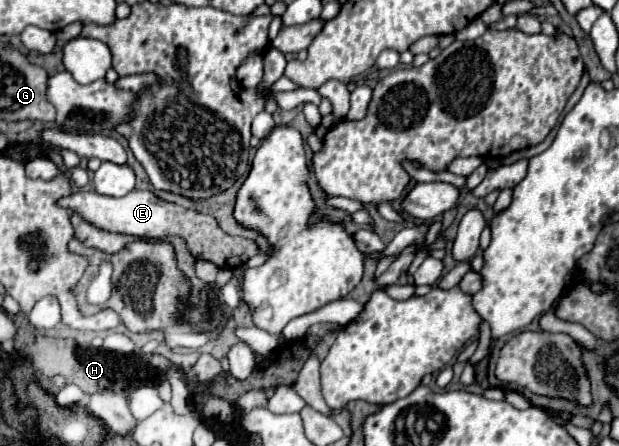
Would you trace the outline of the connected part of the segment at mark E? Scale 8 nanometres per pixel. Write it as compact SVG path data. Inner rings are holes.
M132 190L130 194L120 196L120 198L112 198L112 196L104 196L104 194L96 194L96 192L76 192L68 198L62 198L60 206L78 212L86 222L90 222L102 230L108 230L108 232L130 234L130 236L148 238L148 240L164 240L168 236L178 234L178 236L186 238L188 248L192 250L194 258L208 260L208 262L216 264L218 268L234 270L240 266L240 258L242 258L242 262L246 262L254 254L258 254L258 244L254 240L248 240L242 236L230 236L218 226L216 218L202 214L198 210L188 210L184 206L160 200L150 190ZM224 254L226 254L226 262L224 262Z

